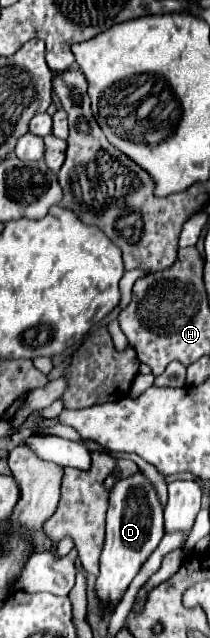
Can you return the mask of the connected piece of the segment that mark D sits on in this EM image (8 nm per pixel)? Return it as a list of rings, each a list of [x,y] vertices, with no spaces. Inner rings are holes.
[[[142,473],[118,481],[110,491],[110,507],[106,515],[106,541],[100,553],[100,573],[96,577],[100,615],[114,611],[114,607],[124,597],[128,585],[132,583],[134,575],[158,547],[162,537],[164,537],[162,505],[156,497],[154,485]]]

